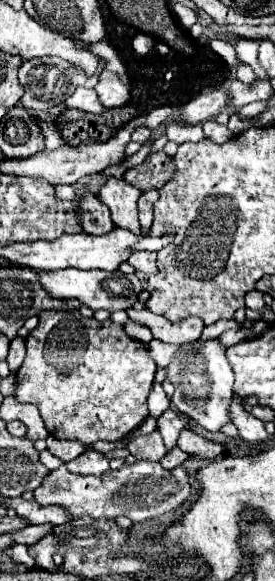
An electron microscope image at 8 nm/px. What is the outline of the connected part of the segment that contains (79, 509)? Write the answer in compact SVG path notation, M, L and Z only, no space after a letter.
M134 461L132 465L124 465L116 471L108 469L106 473L98 475L98 477L80 477L78 473L70 473L66 463L62 463L58 469L50 471L48 477L44 477L44 481L36 487L34 491L34 499L42 505L42 507L48 507L48 505L60 505L62 509L66 509L66 513L70 515L70 519L78 519L78 517L92 517L92 519L116 519L120 515L132 519L134 523L136 521L146 521L150 517L158 517L166 511L172 511L176 507L180 507L184 501L192 499L192 495L196 493L196 483L194 479L190 479L186 475L186 469L180 465L176 469L162 469L160 463L152 463L152 461Z

